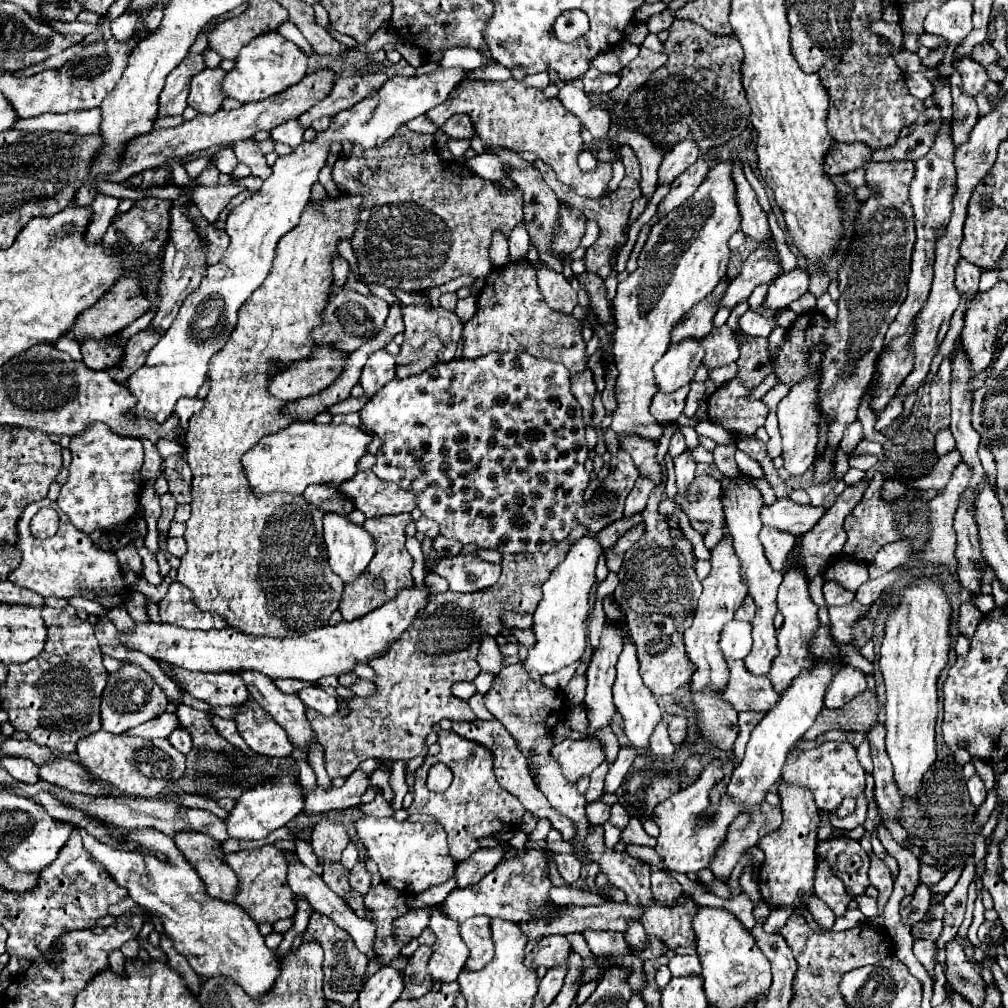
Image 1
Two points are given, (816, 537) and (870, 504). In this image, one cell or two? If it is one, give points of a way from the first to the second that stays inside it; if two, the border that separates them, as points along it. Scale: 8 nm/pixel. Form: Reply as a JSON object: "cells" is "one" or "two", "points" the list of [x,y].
{"cells":"two","points":[[842,556],[842,549],[847,541],[844,525],[845,518],[859,504],[866,489]]}

